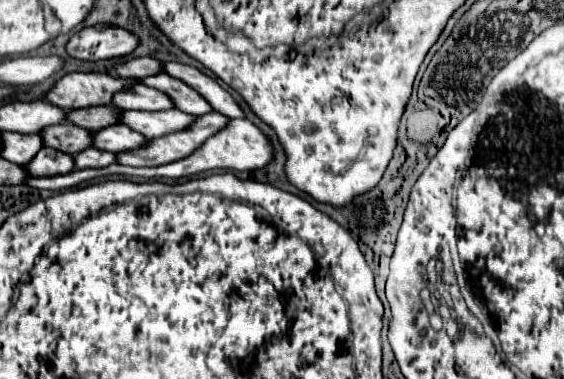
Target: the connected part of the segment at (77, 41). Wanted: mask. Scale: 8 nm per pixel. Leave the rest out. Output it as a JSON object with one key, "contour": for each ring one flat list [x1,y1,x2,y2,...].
{"contour":[[97,24,73,34,65,50,79,60,109,60,133,52,135,46,137,38,131,32,119,26]]}

